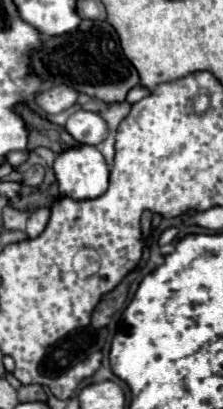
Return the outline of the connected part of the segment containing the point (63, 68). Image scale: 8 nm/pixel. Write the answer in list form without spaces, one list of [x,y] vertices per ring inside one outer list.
[[[83,21],[73,33],[83,35],[61,35],[61,37],[41,37],[41,47],[31,53],[31,73],[37,73],[45,83],[61,83],[71,89],[97,97],[103,103],[123,103],[131,87],[139,83],[137,71],[123,57],[119,47],[119,37],[107,21]]]

